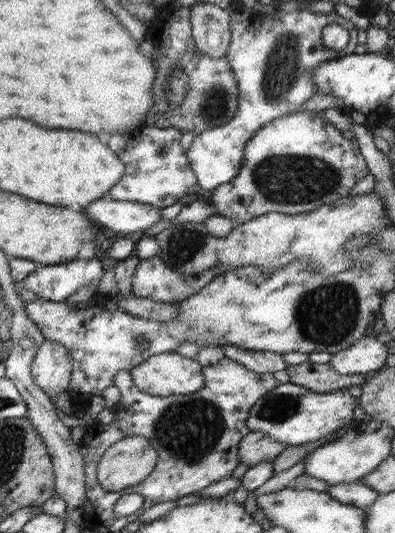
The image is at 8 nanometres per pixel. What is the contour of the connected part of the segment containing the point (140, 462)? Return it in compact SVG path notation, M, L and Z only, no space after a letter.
M145 437L124 438L111 445L99 461L99 484L109 492L135 486L153 472L157 461L157 451Z

